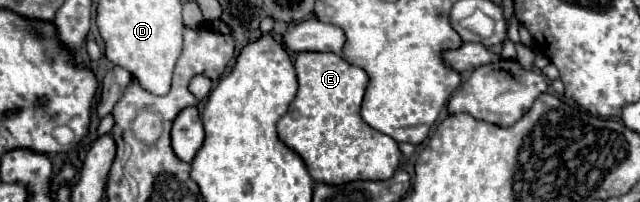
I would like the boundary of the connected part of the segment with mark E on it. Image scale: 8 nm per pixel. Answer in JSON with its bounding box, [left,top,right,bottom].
[278,52,400,186]

